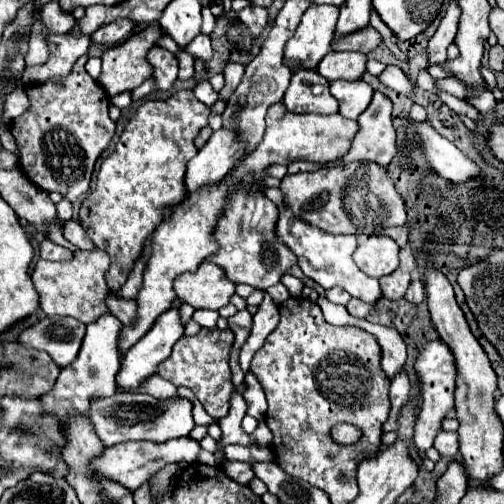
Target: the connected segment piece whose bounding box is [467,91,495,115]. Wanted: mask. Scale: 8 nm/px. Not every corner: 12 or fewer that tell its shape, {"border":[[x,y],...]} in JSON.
{"border":[[485,91],[481,97],[467,99],[481,115],[495,107],[493,93]]}

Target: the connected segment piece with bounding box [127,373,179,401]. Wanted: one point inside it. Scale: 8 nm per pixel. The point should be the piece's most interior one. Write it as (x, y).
(156, 386)

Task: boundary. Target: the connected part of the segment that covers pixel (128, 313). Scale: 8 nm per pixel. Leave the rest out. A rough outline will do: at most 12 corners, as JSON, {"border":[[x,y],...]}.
{"border":[[113,293],[105,297],[109,311],[125,325],[135,317],[137,303]]}

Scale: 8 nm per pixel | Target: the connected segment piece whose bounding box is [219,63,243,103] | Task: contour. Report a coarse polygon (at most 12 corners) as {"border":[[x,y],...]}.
{"border":[[243,65],[225,67],[225,87],[219,99],[227,103],[243,77]]}

